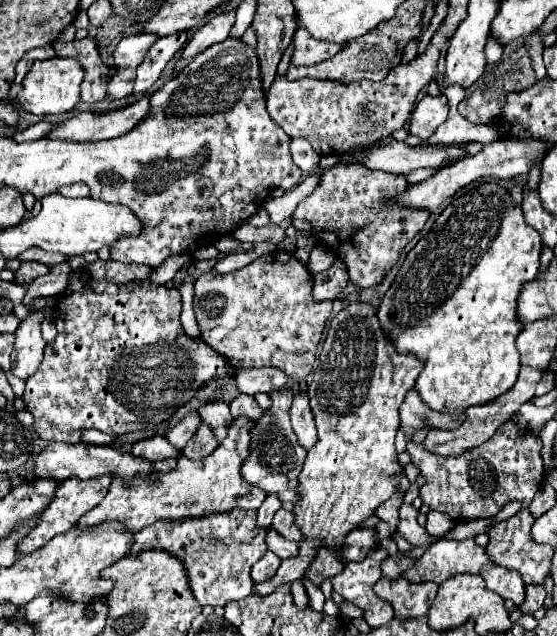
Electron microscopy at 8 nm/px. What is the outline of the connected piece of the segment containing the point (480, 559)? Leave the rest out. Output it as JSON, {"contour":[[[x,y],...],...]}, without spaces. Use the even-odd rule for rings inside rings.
{"contour":[[[439,539],[435,541],[425,553],[423,557],[419,557],[415,561],[415,565],[411,569],[407,569],[403,573],[403,577],[411,583],[425,583],[425,581],[433,581],[433,583],[443,583],[445,579],[457,575],[457,573],[477,573],[483,575],[487,581],[487,587],[495,593],[499,593],[503,599],[511,599],[517,607],[523,603],[525,599],[525,583],[523,579],[519,579],[519,573],[513,579],[507,579],[507,573],[503,573],[505,569],[495,565],[489,555],[485,553],[483,547],[479,547],[473,539],[465,539],[465,541],[457,541],[457,539]]]}

